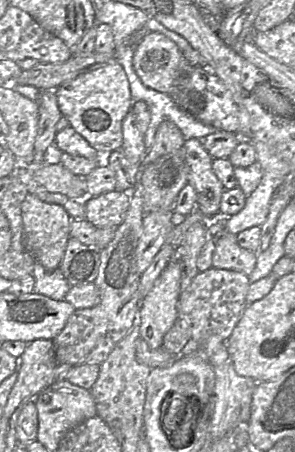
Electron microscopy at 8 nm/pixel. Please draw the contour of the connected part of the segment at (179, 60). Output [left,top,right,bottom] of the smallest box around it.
[133,32,186,94]

